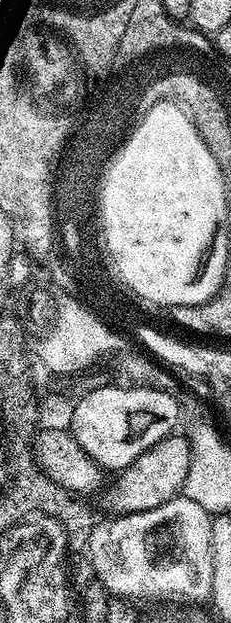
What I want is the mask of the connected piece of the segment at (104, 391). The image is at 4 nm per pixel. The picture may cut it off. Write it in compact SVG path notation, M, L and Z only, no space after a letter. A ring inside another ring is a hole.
M115 384L89 390L80 401L74 402L75 410L69 419L71 436L107 471L124 469L137 455L153 447L153 443L172 436L179 424L179 397L172 392Z

